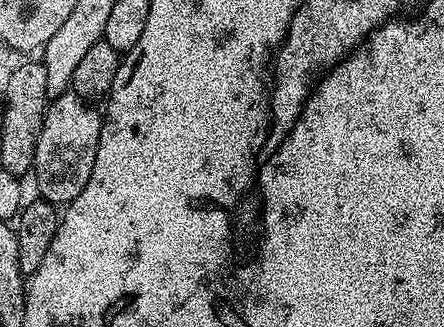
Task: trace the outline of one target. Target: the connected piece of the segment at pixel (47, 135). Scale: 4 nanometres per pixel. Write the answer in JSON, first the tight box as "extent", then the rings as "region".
{"extent":[32,90,102,206],"region":[[[71,90],[50,99],[43,118],[43,130],[39,130],[39,142],[35,146],[32,179],[37,179],[36,195],[56,206],[68,206],[87,186],[87,178],[91,178],[91,170],[95,166],[95,154],[99,150],[99,134],[101,133],[102,113],[97,112],[90,101],[79,98]]]}

